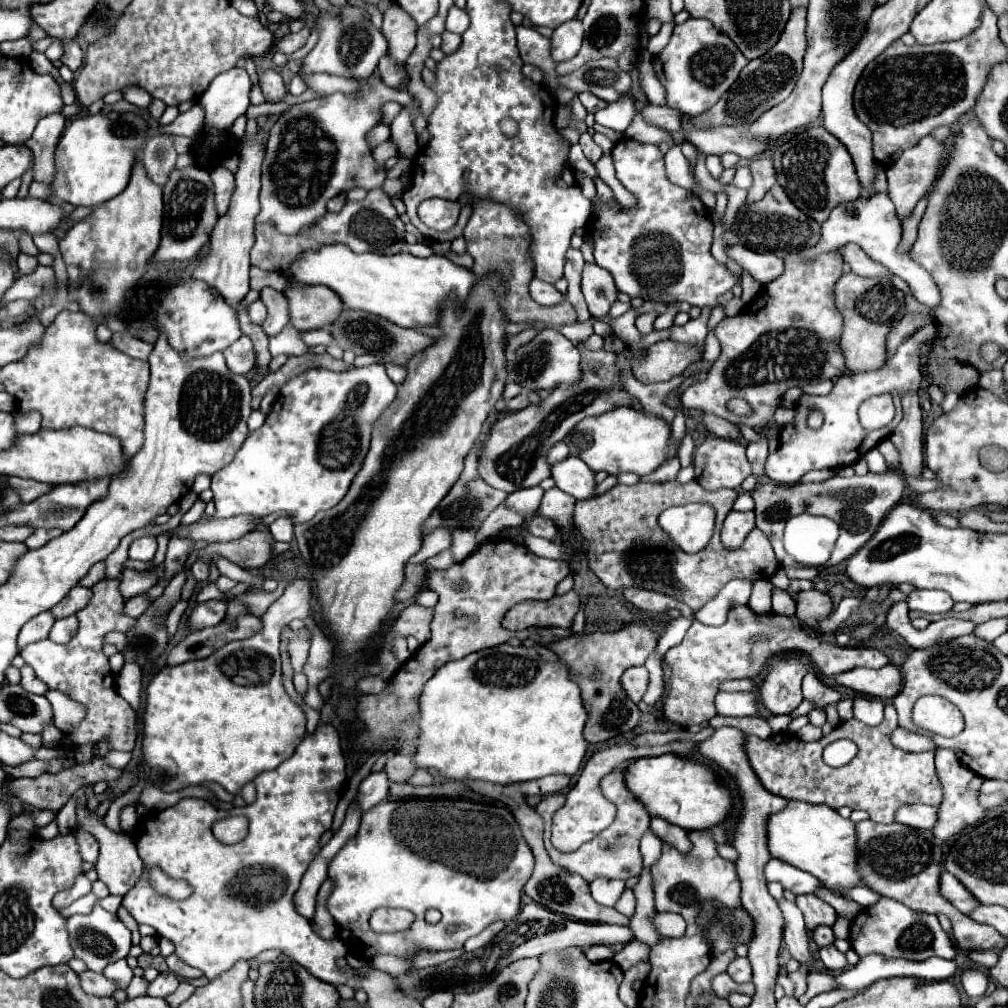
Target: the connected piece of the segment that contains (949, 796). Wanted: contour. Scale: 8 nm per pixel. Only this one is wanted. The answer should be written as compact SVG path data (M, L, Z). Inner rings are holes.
M936 749L935 766L939 781L943 783L943 803L939 805L939 821L937 821L937 827L933 829L933 833L939 839L947 841L949 837L957 835L965 827L981 823L983 815L985 815L985 807L977 799L979 791L969 789L969 781L975 777L975 773L969 771L965 765L961 765L953 751L949 751L949 749Z

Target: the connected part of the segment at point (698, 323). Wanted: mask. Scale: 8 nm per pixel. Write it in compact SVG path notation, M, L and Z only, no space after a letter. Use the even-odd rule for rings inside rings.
M703 311L703 315L699 319L691 319L687 325L679 327L679 325L671 325L671 337L677 343L685 343L685 345L693 345L693 347L703 347L705 345L705 337L707 337L707 317L709 311Z

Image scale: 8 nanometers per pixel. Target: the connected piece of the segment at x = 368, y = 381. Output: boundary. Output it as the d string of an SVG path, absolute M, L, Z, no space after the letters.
M373 363L363 369L351 367L341 373L319 367L293 377L281 389L265 423L257 431L251 431L235 459L213 475L211 491L215 501L215 517L229 519L235 515L253 515L261 519L271 513L285 511L291 515L293 525L297 525L311 521L319 511L335 507L345 497L351 481L363 465L369 451L373 423L395 397L397 385L389 379L381 363Z

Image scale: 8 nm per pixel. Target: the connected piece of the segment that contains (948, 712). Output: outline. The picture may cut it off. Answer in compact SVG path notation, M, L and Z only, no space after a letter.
M921 697L919 703L913 707L913 723L919 729L931 731L935 735L943 737L953 737L959 731L963 731L963 715L949 703L947 699L941 697Z

